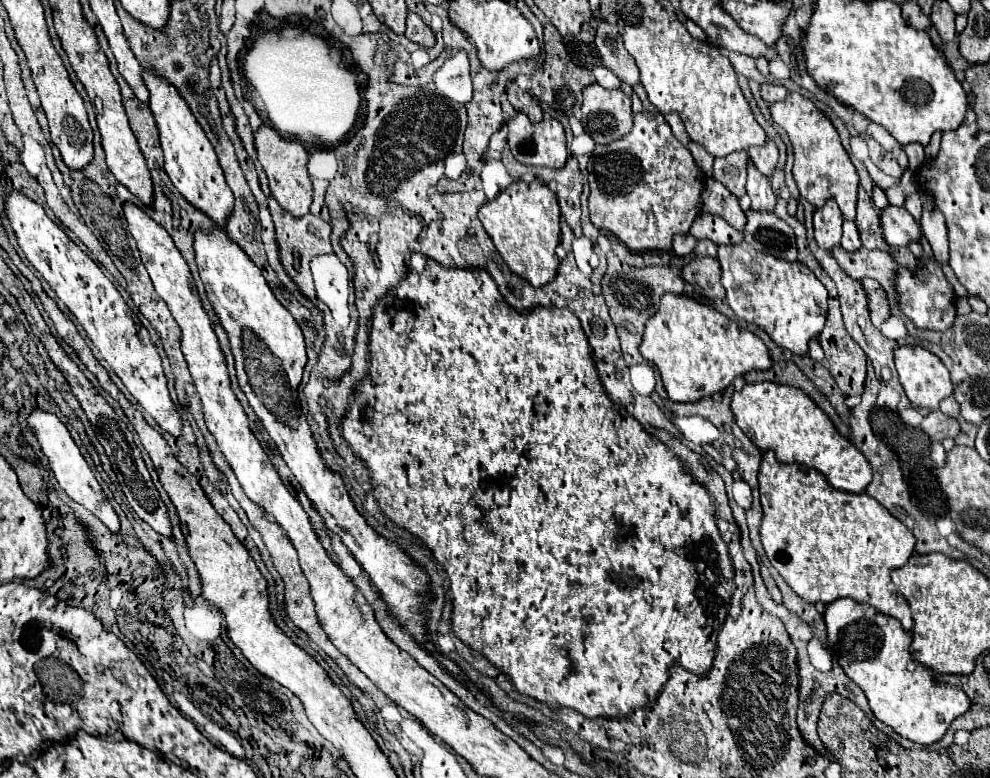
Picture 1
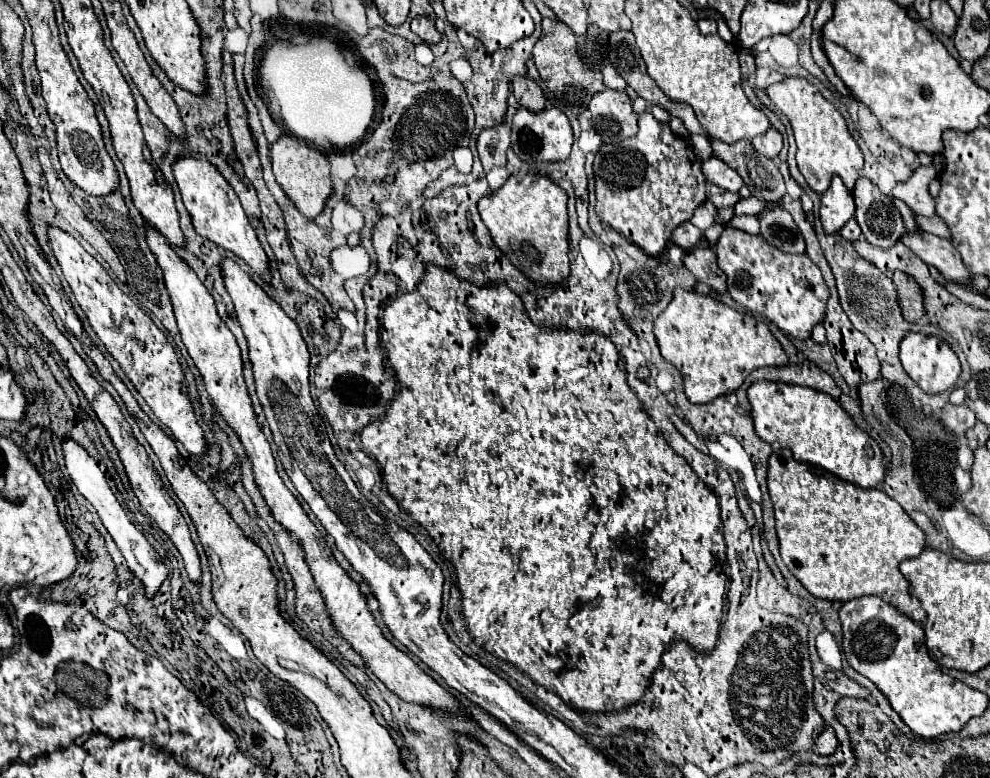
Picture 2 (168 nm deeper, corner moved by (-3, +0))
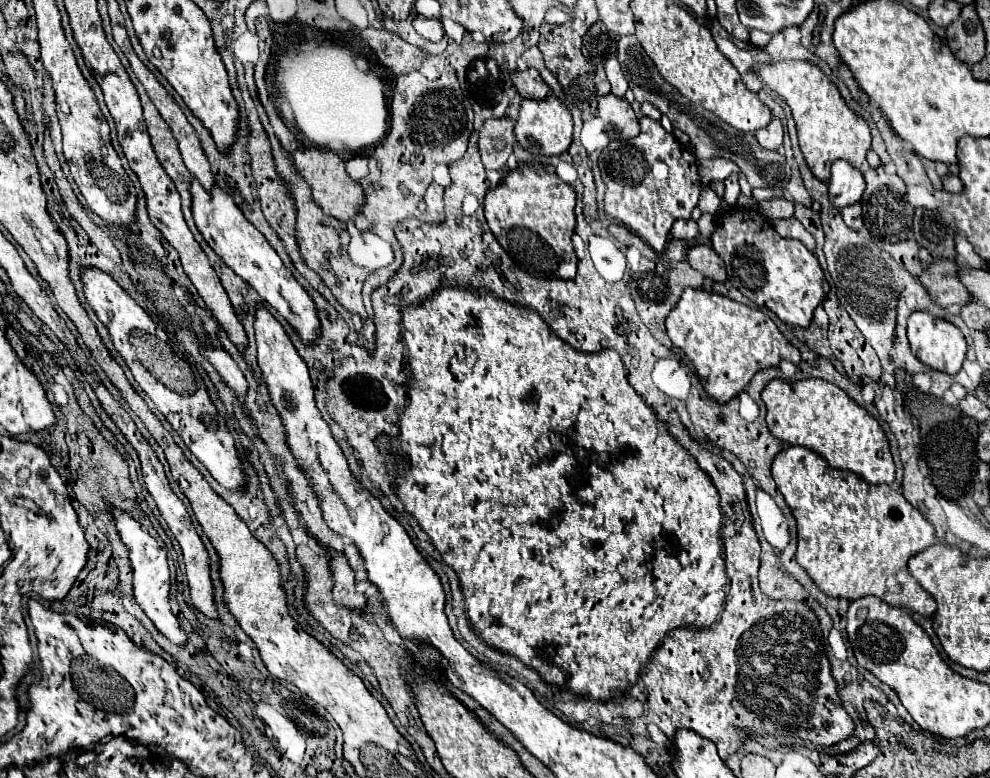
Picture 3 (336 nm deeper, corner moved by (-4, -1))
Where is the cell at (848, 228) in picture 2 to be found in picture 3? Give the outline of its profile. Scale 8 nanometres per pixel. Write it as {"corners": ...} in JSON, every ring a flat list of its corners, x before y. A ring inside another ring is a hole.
{"corners":[[860,201,852,203,852,205,846,205,842,209,842,217,844,217,844,221,846,221,848,227,860,229,862,227,862,205,860,205]]}

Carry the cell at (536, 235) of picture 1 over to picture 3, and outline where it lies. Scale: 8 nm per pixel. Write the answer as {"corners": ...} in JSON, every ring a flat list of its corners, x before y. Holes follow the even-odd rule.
{"corners":[[524,165,510,171,500,185,488,189,484,199,484,215,498,243,512,261,538,279,574,279,578,257,572,247,576,191,556,173,548,173,544,165]]}

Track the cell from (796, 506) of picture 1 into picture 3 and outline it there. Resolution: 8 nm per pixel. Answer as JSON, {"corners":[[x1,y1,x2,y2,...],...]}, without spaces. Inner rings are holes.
{"corners":[[800,445,786,447,782,453,776,455,772,463,772,477,778,485,778,491,784,495,788,507,792,509,792,515,796,517,796,561,808,571,808,575,822,593,830,597,844,597,848,601,874,595,888,605,904,607,926,617,932,617,936,613,936,603,932,595,926,593,920,583,910,575,906,563,912,555,938,543,938,539,934,535,932,523,906,501,900,489,890,485,868,485,856,473,834,469,826,465,822,455,816,455,814,451]]}

